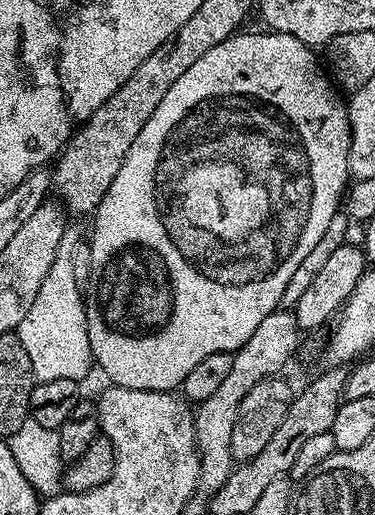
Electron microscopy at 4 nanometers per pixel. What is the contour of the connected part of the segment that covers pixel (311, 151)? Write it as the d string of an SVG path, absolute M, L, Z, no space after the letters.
M237 32L232 37L222 40L222 44L210 48L210 52L206 52L206 56L202 56L202 60L194 60L194 65L185 74L178 76L178 80L174 80L174 84L170 84L170 92L166 92L166 96L162 96L162 104L158 104L158 108L154 108L154 116L150 116L150 120L146 120L142 132L138 132L137 138L134 139L134 144L130 144L130 152L126 152L126 160L122 160L122 168L118 168L118 176L114 176L110 188L106 188L106 196L102 196L98 208L94 211L96 223L92 226L92 255L88 258L88 282L86 278L86 289L83 291L84 311L86 312L93 363L109 378L107 381L113 386L134 388L135 390L172 392L183 387L186 376L197 366L198 360L206 360L206 356L214 356L214 352L235 352L242 344L246 344L246 340L250 340L250 336L254 336L258 324L262 324L262 320L266 320L266 316L270 316L278 309L282 300L282 292L286 292L286 284L290 284L290 276L294 276L294 272L298 272L298 264L302 264L302 260L306 260L310 248L314 248L314 244L318 244L322 232L326 232L330 220L334 220L334 216L341 209L342 199L345 197L346 187L350 182L348 157L350 156L350 140L352 139L345 99L343 97L340 99L336 95L338 93L337 87L330 81L329 75L322 69L321 63L319 61L316 63L316 58L312 55L315 54L313 47L307 46L302 40L289 34L244 33Z

